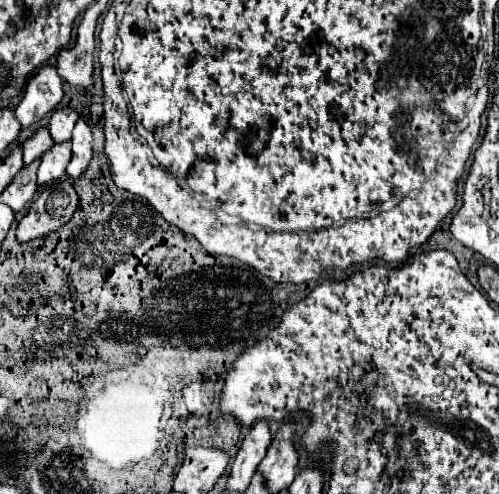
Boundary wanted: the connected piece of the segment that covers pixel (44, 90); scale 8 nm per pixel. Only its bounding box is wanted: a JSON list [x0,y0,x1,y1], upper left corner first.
[16,65,62,127]

